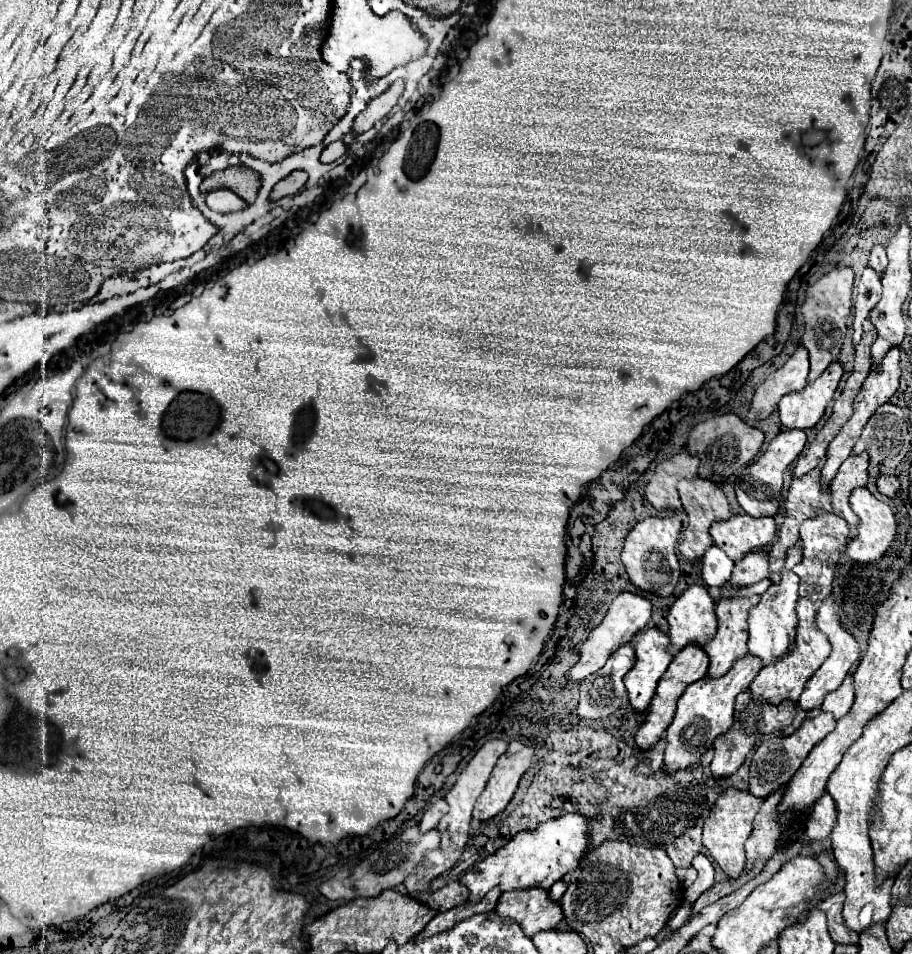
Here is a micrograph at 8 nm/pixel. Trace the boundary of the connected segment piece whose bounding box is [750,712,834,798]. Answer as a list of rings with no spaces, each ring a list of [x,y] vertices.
[[[820,712],[814,718],[806,718],[800,728],[784,738],[766,738],[754,752],[752,758],[752,766],[750,766],[750,794],[758,796],[758,798],[766,798],[770,792],[774,792],[776,788],[784,786],[790,782],[790,778],[794,776],[794,772],[800,768],[800,764],[804,762],[804,758],[810,754],[810,750],[826,736],[830,734],[832,728],[832,714],[824,714]]]

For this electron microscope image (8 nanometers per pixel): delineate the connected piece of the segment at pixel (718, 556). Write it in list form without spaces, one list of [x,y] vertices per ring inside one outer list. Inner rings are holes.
[[[710,546],[706,550],[702,558],[702,578],[708,586],[712,588],[722,586],[732,574],[732,568],[734,568],[734,562],[718,546]]]

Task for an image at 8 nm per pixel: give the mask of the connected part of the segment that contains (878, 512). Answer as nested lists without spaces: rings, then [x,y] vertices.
[[[856,488],[850,496],[850,506],[860,518],[858,536],[846,544],[846,554],[856,562],[878,560],[894,540],[896,520],[888,504],[876,500],[870,490]]]

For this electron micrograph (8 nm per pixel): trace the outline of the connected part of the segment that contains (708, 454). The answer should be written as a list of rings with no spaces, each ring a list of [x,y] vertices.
[[[722,414],[722,416],[714,416],[706,422],[700,422],[692,428],[690,436],[688,436],[688,444],[686,448],[692,454],[700,456],[700,468],[698,468],[698,476],[702,478],[710,478],[714,482],[724,482],[728,476],[732,476],[738,468],[742,468],[744,464],[752,462],[754,456],[758,454],[760,446],[764,442],[764,432],[758,428],[748,426],[740,416],[736,414]]]

